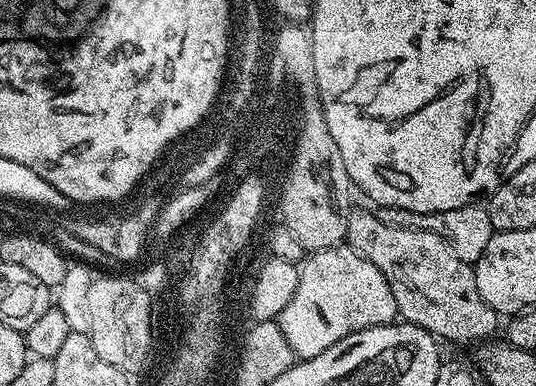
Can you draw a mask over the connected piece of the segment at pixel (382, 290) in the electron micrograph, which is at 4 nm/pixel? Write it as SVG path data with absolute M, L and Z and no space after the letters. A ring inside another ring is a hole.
M344 245L308 254L302 260L297 289L277 322L289 349L305 360L325 353L337 341L366 327L396 322L398 315L393 289L389 289L377 265L369 265L352 247Z

